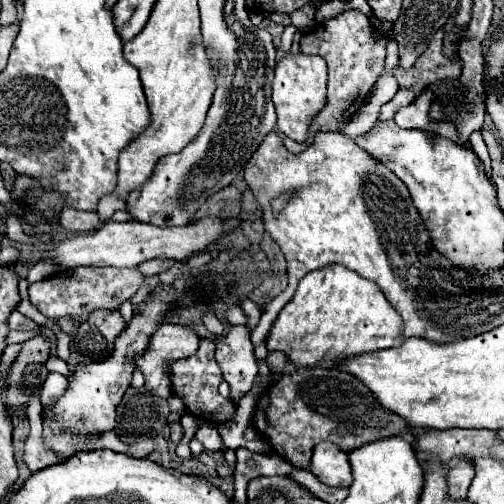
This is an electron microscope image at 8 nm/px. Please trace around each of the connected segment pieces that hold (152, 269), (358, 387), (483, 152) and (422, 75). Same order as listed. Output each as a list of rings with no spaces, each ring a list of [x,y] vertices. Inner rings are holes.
[[[148,260],[146,264],[140,264],[138,270],[144,274],[144,276],[152,276],[152,274],[160,274],[160,272],[166,272],[168,268],[172,268],[172,260]]]
[[[270,350],[266,354],[270,370],[278,372],[280,378],[274,382],[258,400],[250,426],[272,444],[272,450],[296,468],[310,468],[310,456],[318,442],[328,440],[338,444],[342,450],[358,448],[378,436],[406,434],[408,424],[398,420],[392,412],[386,412],[370,394],[370,390],[338,368],[298,368],[290,362],[284,352]]]
[[[474,132],[474,134],[470,136],[470,142],[472,142],[472,148],[474,148],[476,156],[478,156],[478,158],[484,162],[484,170],[486,170],[486,176],[490,178],[490,176],[492,176],[492,164],[490,164],[488,148],[486,148],[486,144],[484,144],[484,140],[482,140],[482,134],[480,134],[480,132]]]
[[[438,30],[434,40],[430,40],[428,48],[418,56],[416,64],[410,70],[400,66],[392,68],[394,78],[402,90],[412,90],[414,96],[420,96],[426,86],[442,78],[458,78],[462,72],[462,62],[458,54],[452,58],[444,54],[444,30]]]

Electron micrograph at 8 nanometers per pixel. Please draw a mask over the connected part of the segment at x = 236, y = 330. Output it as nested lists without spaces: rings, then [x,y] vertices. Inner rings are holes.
[[[236,324],[228,334],[216,342],[216,362],[222,368],[224,380],[230,384],[230,398],[238,402],[254,384],[258,374],[254,346],[250,342],[250,330],[246,324]]]

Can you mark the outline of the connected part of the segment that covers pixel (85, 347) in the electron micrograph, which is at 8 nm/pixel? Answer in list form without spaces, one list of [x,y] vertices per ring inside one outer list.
[[[94,310],[88,320],[78,326],[74,350],[92,360],[106,360],[122,330],[124,320],[118,310]]]

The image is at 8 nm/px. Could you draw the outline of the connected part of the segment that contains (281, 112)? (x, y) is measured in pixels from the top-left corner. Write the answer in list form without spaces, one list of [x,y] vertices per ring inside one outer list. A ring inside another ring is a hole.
[[[288,52],[276,64],[276,76],[272,82],[272,102],[278,114],[278,128],[292,140],[304,142],[310,120],[322,110],[326,100],[326,82],[328,82],[328,66],[322,56],[308,54],[292,54]]]

